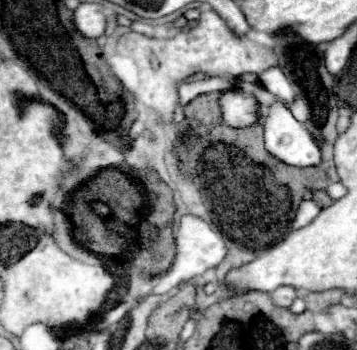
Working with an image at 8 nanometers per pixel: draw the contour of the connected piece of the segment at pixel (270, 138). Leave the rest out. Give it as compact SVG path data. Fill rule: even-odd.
M275 103L265 119L265 149L287 165L311 167L321 163L321 149L311 133L281 103Z

